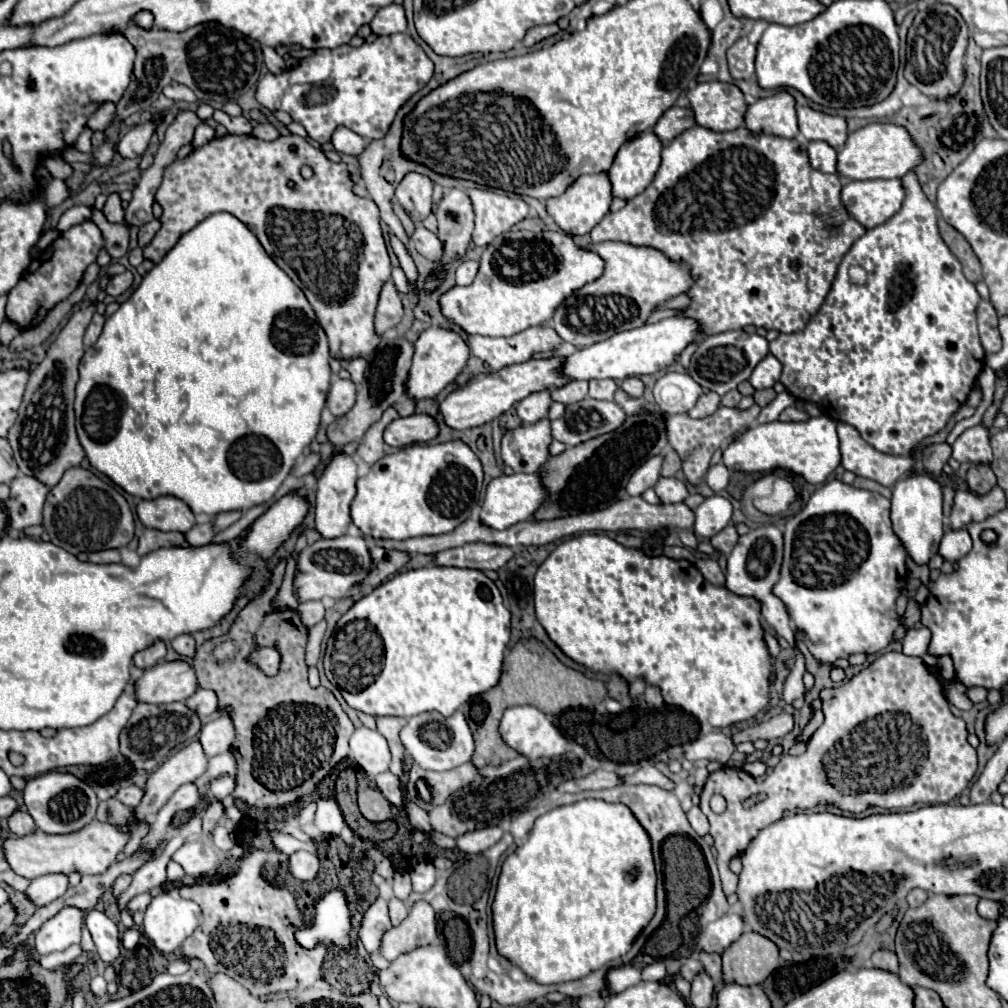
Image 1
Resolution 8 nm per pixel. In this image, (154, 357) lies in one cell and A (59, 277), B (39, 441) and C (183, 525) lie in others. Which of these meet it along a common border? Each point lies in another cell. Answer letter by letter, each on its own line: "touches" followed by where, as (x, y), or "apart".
A: apart
B: touches (74, 408)
C: touches (175, 497)

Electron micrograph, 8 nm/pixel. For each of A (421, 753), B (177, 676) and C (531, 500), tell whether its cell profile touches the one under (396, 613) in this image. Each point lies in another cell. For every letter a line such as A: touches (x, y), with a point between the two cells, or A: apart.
A: touches (435, 711)
B: apart
C: apart

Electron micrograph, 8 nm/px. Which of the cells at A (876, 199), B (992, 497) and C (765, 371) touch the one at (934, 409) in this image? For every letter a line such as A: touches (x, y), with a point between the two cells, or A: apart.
A: touches (896, 211)
B: apart
C: touches (780, 362)

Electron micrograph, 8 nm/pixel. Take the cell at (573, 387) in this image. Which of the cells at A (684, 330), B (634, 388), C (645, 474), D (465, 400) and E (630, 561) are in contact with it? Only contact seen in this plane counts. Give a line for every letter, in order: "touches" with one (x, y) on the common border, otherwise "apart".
A: touches (580, 379)
B: apart
C: apart
D: touches (561, 385)
E: apart

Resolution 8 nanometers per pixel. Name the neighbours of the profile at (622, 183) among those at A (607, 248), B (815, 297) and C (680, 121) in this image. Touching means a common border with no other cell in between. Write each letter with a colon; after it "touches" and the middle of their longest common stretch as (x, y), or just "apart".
A: apart
B: touches (652, 177)
C: touches (656, 136)

